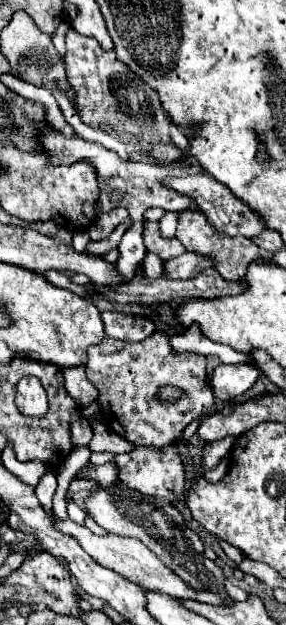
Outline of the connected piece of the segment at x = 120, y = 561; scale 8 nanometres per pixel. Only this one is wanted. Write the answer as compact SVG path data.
M54 519L54 523L56 523L56 529L60 529L62 533L68 533L74 539L78 539L82 549L86 549L86 553L92 555L94 561L98 561L102 567L120 573L122 577L138 583L140 587L154 587L154 589L164 591L168 595L174 595L174 597L180 597L180 599L190 599L190 601L200 601L200 603L208 603L208 605L222 605L222 607L232 605L232 601L228 597L224 599L216 591L194 591L188 583L184 583L178 575L174 575L166 565L162 565L162 561L150 549L146 549L142 543L138 543L138 539L128 539L128 537L118 537L118 535L98 537L98 535L90 533L86 527L76 525L70 519L66 519L66 521L56 521Z

